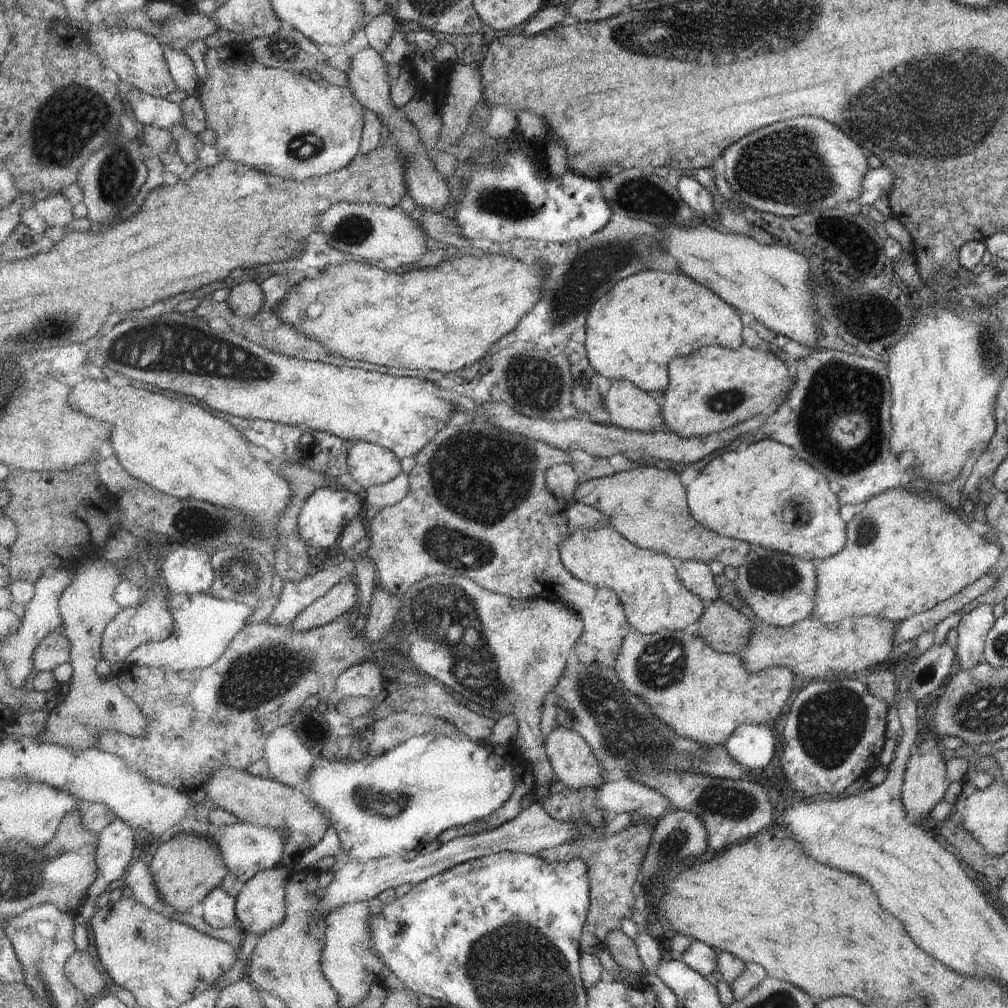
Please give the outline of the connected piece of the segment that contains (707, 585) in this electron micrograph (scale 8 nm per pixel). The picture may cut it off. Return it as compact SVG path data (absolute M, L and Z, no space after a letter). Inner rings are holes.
M678 561L681 580L690 591L694 591L703 601L716 601L720 599L718 584L708 564L699 561Z

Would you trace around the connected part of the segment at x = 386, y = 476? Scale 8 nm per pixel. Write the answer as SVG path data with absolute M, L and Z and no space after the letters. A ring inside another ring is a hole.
M356 442L349 454L349 474L360 485L364 492L377 485L386 485L399 478L405 471L403 462L394 451L377 443Z

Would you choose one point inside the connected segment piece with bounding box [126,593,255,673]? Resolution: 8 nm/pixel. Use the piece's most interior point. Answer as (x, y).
(206, 626)

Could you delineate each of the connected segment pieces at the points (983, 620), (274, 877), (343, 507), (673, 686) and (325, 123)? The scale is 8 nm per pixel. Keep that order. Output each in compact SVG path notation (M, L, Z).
M978 605L964 614L958 628L955 654L962 669L970 669L983 661L983 649L988 632L994 627L993 606Z
M281 866L259 873L250 880L238 898L237 905L237 916L244 925L243 931L262 936L284 925L284 922L287 921L287 887L290 885L290 877L294 872L294 868Z
M325 487L318 490L305 504L303 514L299 521L299 531L307 546L310 548L330 549L345 534L347 527L354 521L364 516L367 509L364 493L354 494L346 487Z
M633 630L624 642L615 670L628 690L642 696L662 720L674 726L676 732L696 738L696 742L710 747L724 744L745 723L768 726L774 721L786 707L795 676L787 667L752 673L743 664L743 657L715 652L700 636L689 631L670 630L652 635Z
M232 42L210 49L207 64L210 75L196 97L208 114L208 128L218 134L216 148L222 161L233 161L255 167L263 173L304 181L339 172L360 156L367 109L347 87L337 86L326 79L312 80L302 73L263 66L254 58L247 43Z

